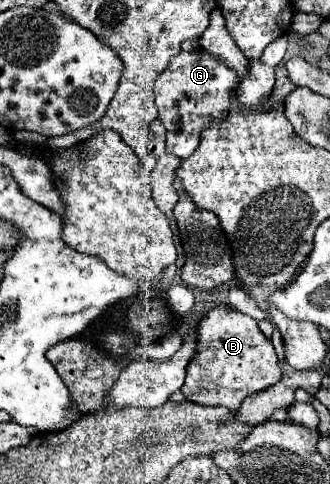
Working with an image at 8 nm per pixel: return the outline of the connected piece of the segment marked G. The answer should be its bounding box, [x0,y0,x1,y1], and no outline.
[155,49,239,159]

